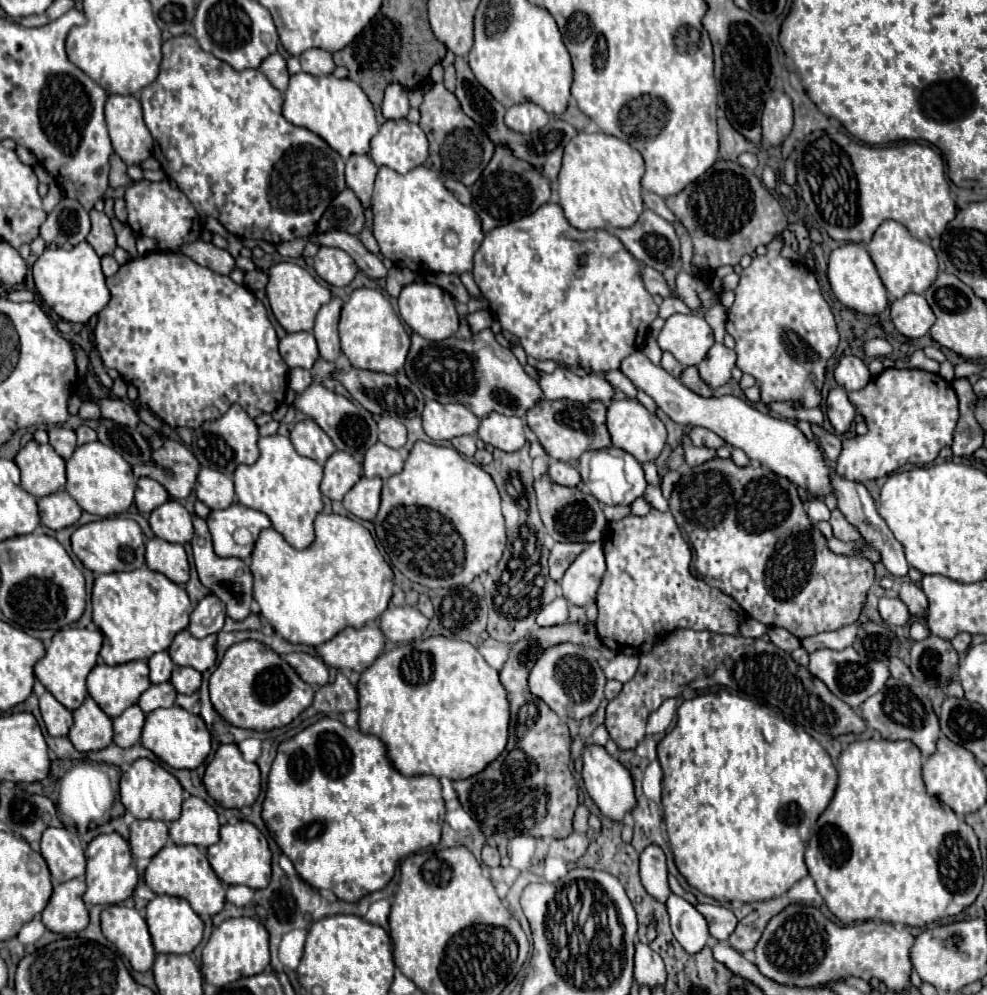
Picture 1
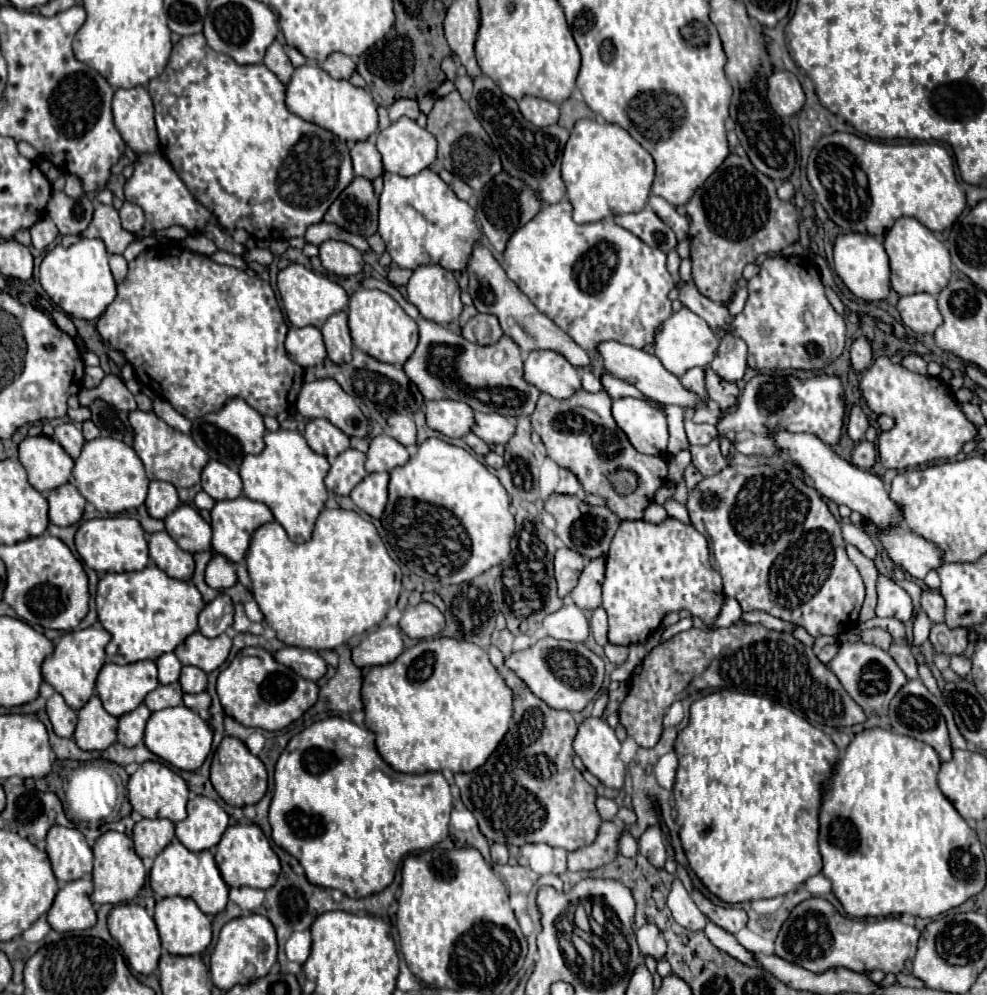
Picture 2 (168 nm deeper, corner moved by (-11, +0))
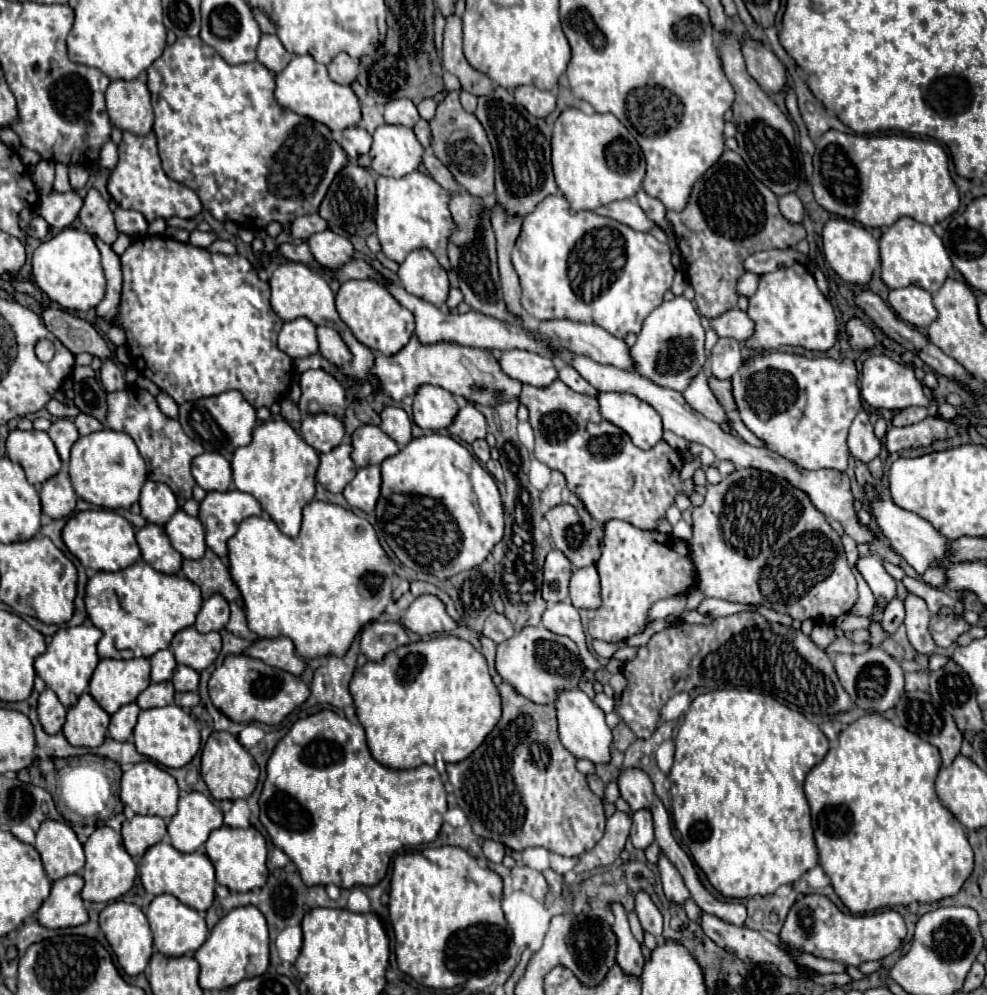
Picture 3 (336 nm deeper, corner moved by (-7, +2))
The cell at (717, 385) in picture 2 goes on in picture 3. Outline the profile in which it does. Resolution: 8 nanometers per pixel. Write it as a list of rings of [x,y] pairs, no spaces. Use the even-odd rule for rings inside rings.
[[[710,378],[708,380],[714,396],[718,398],[718,402],[724,406],[724,410],[728,414],[732,414],[736,410],[736,402],[734,402],[734,396],[732,396],[732,382],[730,380],[718,380],[718,378]]]

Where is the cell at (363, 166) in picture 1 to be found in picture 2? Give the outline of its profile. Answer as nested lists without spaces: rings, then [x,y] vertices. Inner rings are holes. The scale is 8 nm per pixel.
[[[372,140],[350,144],[350,156],[354,162],[354,174],[356,176],[362,176],[366,180],[376,180],[384,174],[382,156],[376,150]]]

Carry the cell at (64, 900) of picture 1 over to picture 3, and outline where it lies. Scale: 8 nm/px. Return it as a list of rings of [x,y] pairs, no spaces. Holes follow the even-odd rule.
[[[78,874],[54,880],[50,896],[36,912],[36,920],[44,928],[70,928],[88,922],[88,912],[80,898],[84,882]]]

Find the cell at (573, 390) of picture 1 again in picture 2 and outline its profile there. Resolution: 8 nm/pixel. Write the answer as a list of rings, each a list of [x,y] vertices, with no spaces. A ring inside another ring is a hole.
[[[532,350],[524,362],[524,376],[540,392],[548,392],[558,400],[566,400],[582,390],[578,368],[552,350]]]

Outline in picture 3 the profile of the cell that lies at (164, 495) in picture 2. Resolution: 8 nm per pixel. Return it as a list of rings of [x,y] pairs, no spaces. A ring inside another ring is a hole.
[[[148,480],[140,492],[140,510],[146,522],[164,526],[178,510],[178,502],[166,484]]]

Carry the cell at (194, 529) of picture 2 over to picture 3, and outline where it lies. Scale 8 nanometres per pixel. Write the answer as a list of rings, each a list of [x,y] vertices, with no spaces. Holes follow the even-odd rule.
[[[178,510],[168,524],[164,526],[172,546],[182,554],[182,558],[198,560],[206,552],[204,526],[198,518],[188,516],[184,510]]]

